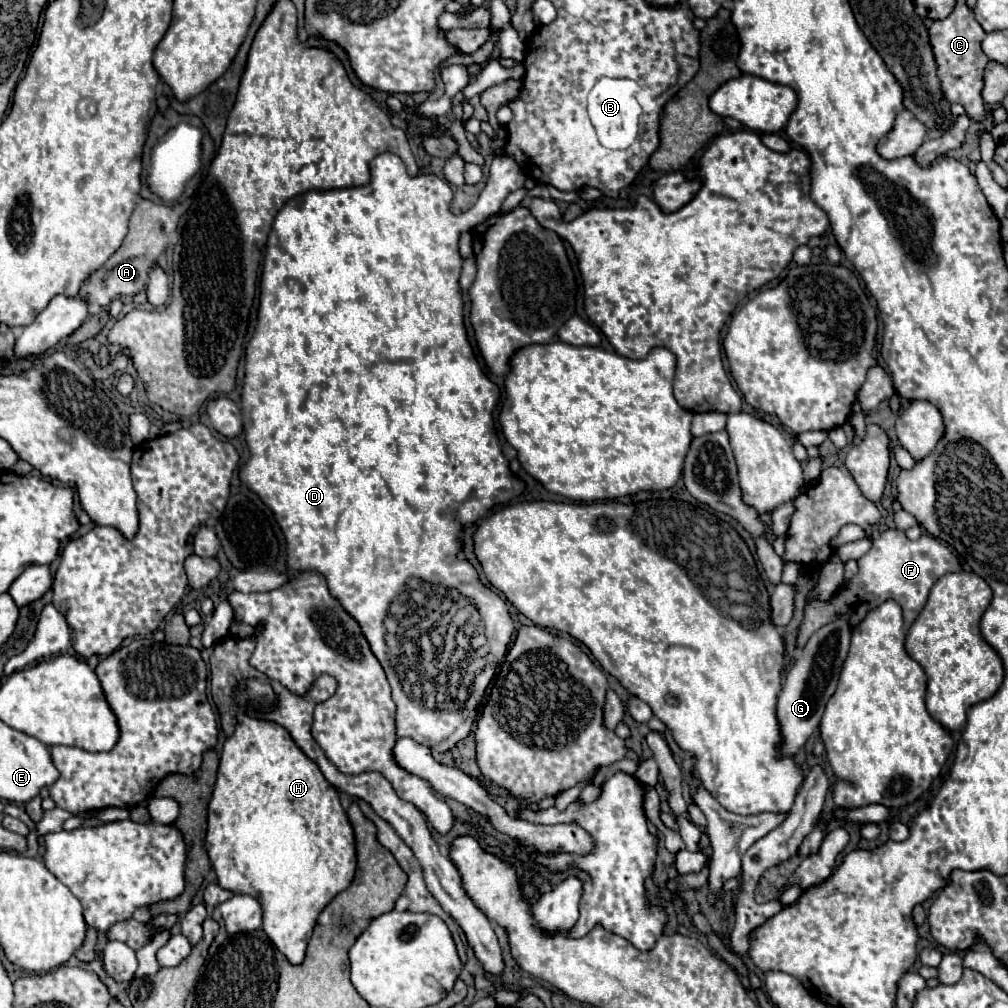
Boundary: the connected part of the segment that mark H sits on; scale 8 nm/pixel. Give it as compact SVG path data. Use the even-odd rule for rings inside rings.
M239 714L237 716L237 728L235 734L231 738L227 738L227 742L223 744L223 752L221 752L221 764L219 764L219 774L217 774L217 782L213 788L213 798L209 802L209 828L207 828L207 838L205 838L205 848L209 852L209 860L213 864L213 870L217 874L217 882L221 888L233 892L233 894L249 894L253 898L257 898L257 902L263 908L263 930L269 936L269 940L277 946L277 950L291 962L291 964L301 964L305 958L305 950L307 950L307 942L311 938L313 926L317 922L317 916L321 914L321 910L339 894L343 892L353 876L355 876L355 868L357 868L357 858L355 858L355 838L353 838L353 828L347 820L347 814L341 808L339 802L339 792L323 778L319 766L309 760L301 748L297 748L297 744L293 742L293 738L289 736L289 732L285 728L281 728L275 722L267 722L267 720L255 720L249 718L247 714Z

